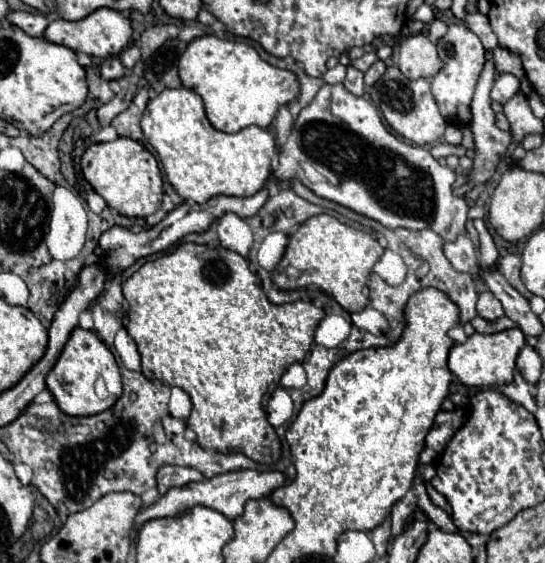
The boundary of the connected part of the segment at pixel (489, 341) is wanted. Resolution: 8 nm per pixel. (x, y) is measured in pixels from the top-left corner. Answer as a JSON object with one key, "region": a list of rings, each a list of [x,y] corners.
{"region":[[[519,328],[495,332],[495,334],[473,334],[467,338],[465,344],[455,344],[449,350],[447,368],[453,376],[465,386],[503,386],[511,382],[513,370],[515,370],[515,358],[519,350],[525,346],[525,334]]]}

